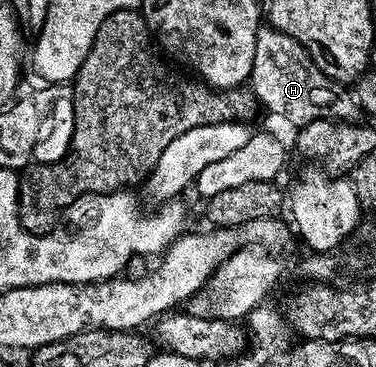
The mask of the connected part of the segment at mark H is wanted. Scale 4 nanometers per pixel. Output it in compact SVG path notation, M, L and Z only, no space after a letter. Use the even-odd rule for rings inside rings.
M269 25L258 28L253 69L248 83L256 101L263 108L268 107L296 129L318 120L353 122L360 113L358 102L347 86L321 73L311 55L295 38Z

